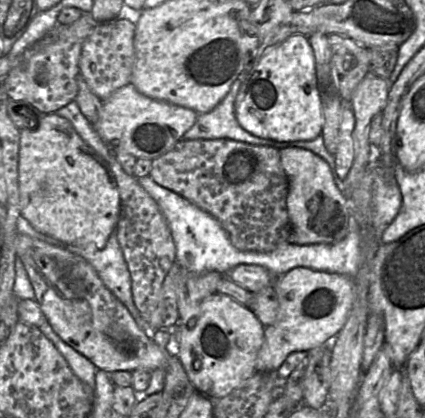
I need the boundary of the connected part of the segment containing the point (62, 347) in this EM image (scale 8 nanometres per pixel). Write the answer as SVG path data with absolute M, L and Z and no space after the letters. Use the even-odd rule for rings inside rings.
M41 319L37 327L64 357L75 376L94 391L97 367L85 356L66 344L54 332L46 319Z

